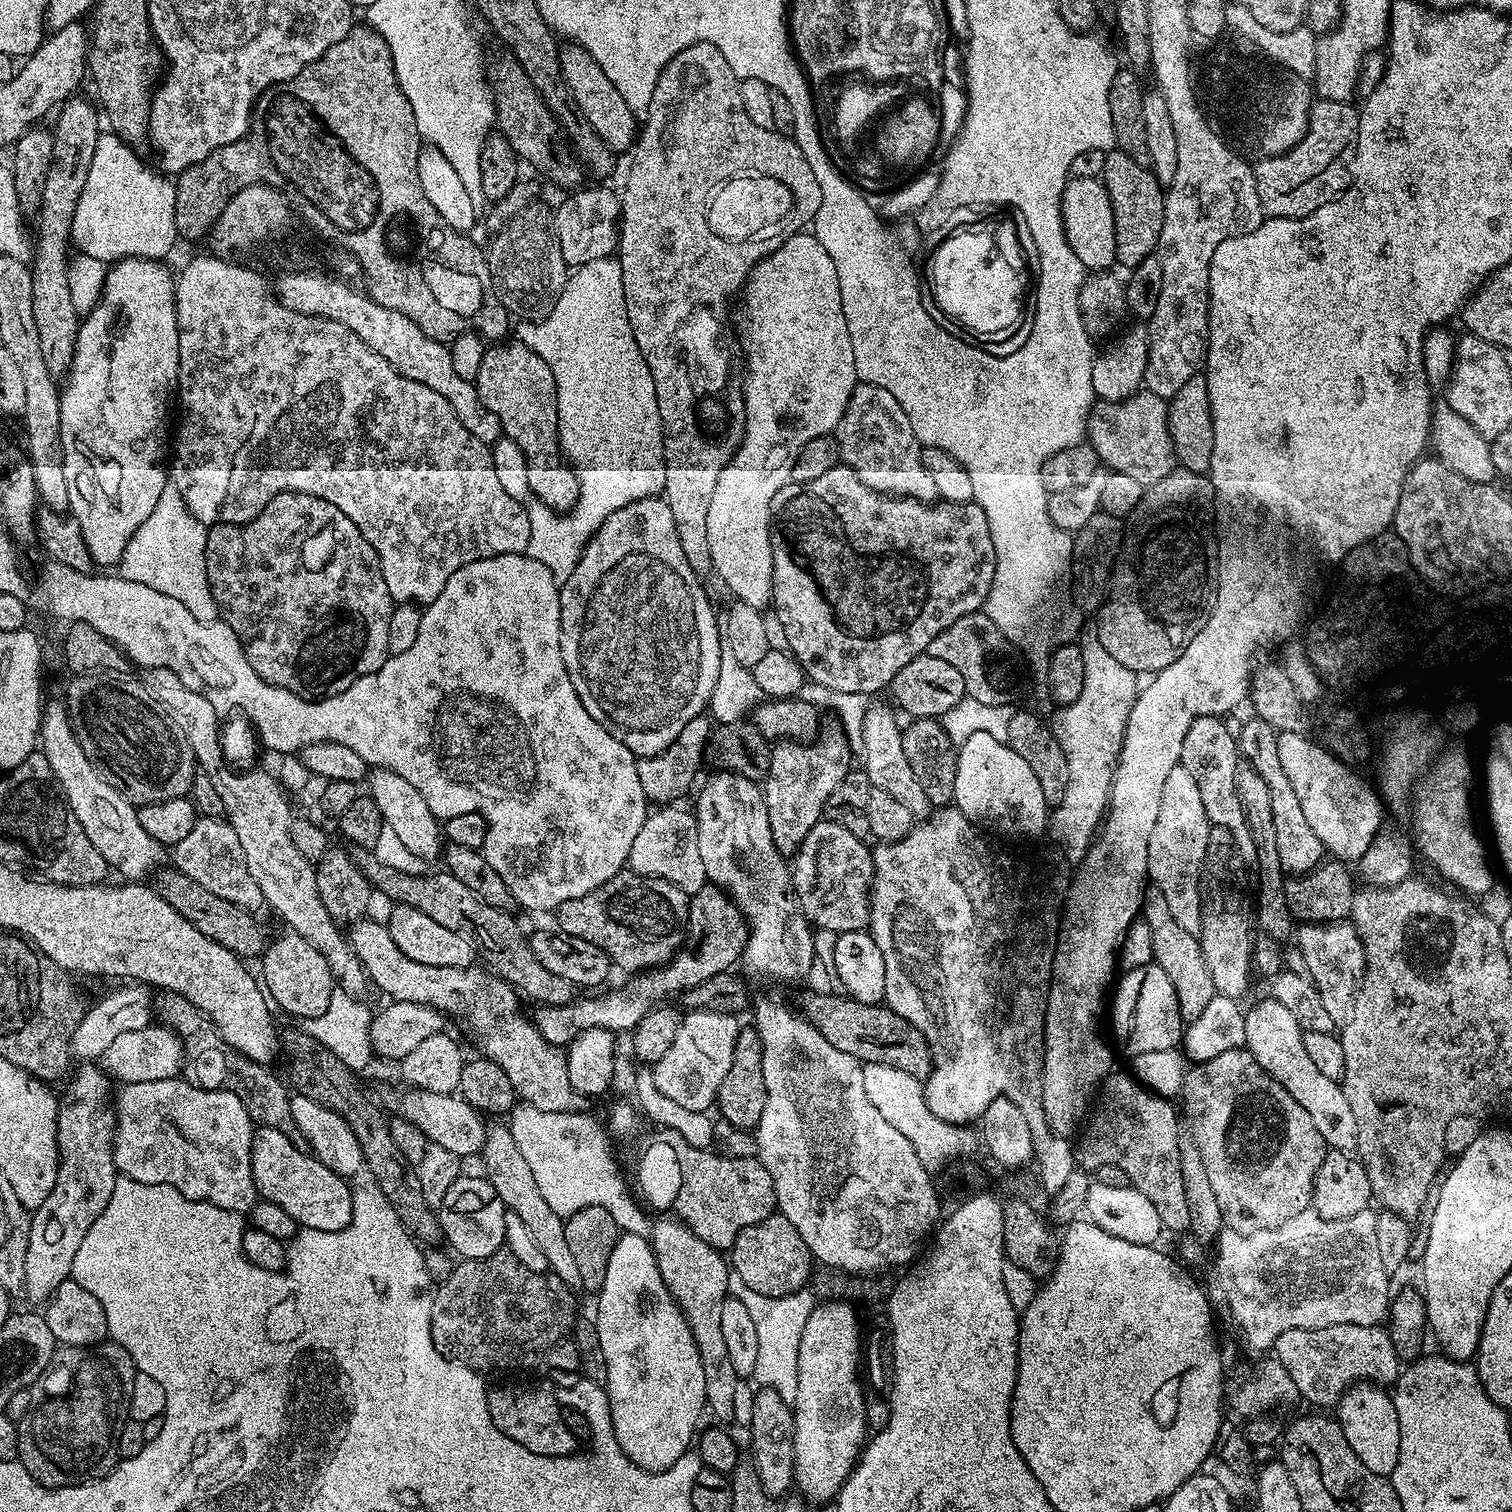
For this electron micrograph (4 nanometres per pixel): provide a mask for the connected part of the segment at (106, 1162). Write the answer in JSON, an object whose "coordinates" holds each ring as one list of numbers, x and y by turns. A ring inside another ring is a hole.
{"coordinates":[[84,1062,79,1067,76,1073,75,1071,71,1073,73,1076,68,1084,68,1093,62,1096,62,1103,56,1113,56,1137,60,1147,60,1165,54,1182,54,1190,50,1190,46,1202,42,1202,42,1206,38,1206,30,1216,32,1225,26,1246,26,1274,22,1292,30,1299,41,1300,41,1302,52,1297,58,1290,58,1286,62,1286,62,1282,71,1277,74,1254,78,1254,78,1246,82,1246,82,1238,86,1238,86,1230,90,1230,98,1214,106,1210,118,1179,112,1153,116,1127,116,1114,110,1103,110,1097,114,1092,114,1088,111,1088,113,1085,110,1083,108,1073,95,1063]]}

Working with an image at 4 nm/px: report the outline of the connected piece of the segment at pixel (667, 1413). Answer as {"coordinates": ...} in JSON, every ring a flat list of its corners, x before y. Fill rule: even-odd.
{"coordinates":[[638,1234,621,1235,614,1250,610,1252,610,1263,606,1266,606,1282,602,1282,595,1300,596,1321,594,1321,594,1327,598,1334,598,1342,602,1346,602,1358,606,1358,606,1378,608,1379,606,1389,609,1396,612,1425,614,1426,614,1438,624,1457,632,1464,637,1464,639,1468,647,1472,667,1472,674,1466,674,1462,678,1462,678,1458,682,1458,684,1452,693,1447,694,1437,698,1432,696,1423,700,1420,700,1411,703,1413,706,1408,706,1374,702,1374,702,1358,698,1354,694,1336,690,1334,690,1326,686,1322,682,1310,668,1293,668,1287,662,1282,662,1274,656,1265,656,1255,652,1253,649,1237,639,1237]]}

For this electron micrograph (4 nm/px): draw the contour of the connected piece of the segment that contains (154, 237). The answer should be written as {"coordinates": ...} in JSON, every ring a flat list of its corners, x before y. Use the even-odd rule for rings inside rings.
{"coordinates":[[101,131,90,174,86,174,86,190,82,190,78,210,74,210,71,243,79,255,105,262,130,256,160,260,178,241,174,222,176,185,167,175,155,176,136,157,136,151,117,133]]}

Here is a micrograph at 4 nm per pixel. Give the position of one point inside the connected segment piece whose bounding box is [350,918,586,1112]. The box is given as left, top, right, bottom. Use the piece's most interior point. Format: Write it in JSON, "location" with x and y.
{"location":[490,1008]}

